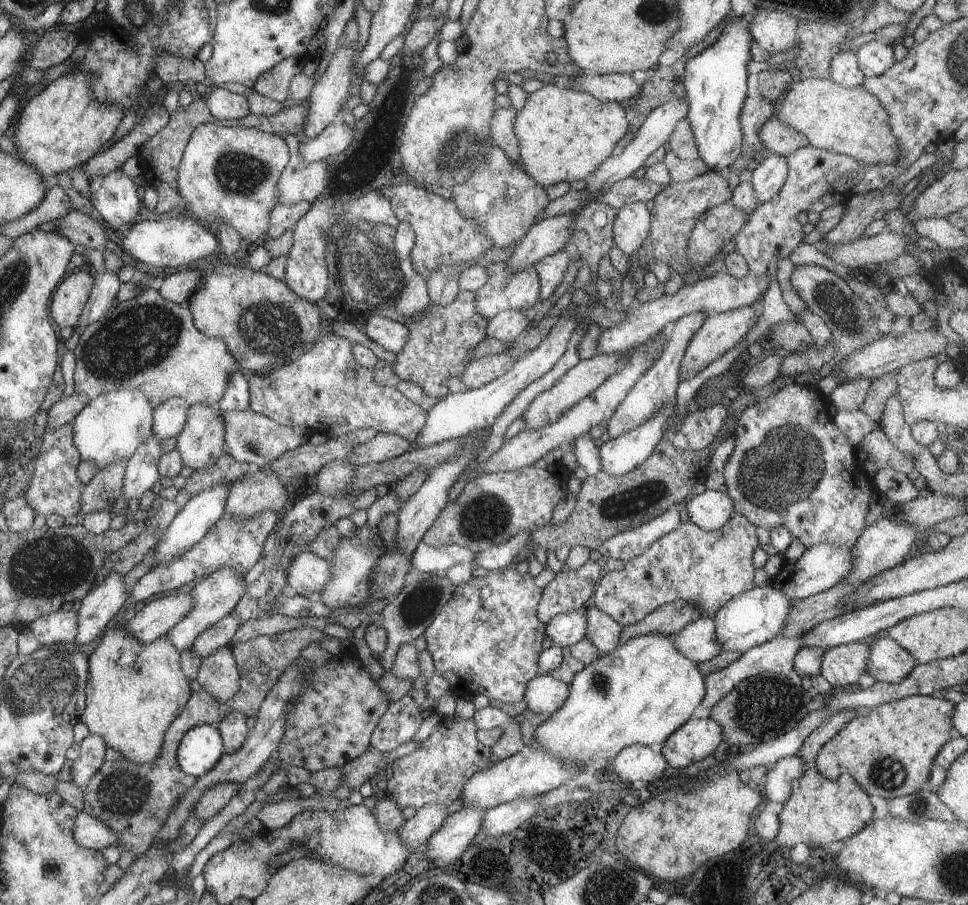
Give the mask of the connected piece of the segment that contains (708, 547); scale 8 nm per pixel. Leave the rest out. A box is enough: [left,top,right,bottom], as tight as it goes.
[591,512,758,627]

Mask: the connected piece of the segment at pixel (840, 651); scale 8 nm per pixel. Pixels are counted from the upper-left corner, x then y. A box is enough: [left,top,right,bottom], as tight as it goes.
[821,641,869,690]

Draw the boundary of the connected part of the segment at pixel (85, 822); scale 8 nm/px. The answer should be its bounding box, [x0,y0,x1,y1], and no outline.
[75,811,118,850]

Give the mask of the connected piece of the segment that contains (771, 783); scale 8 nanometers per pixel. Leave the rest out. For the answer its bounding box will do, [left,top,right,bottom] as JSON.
[762,755,808,804]

